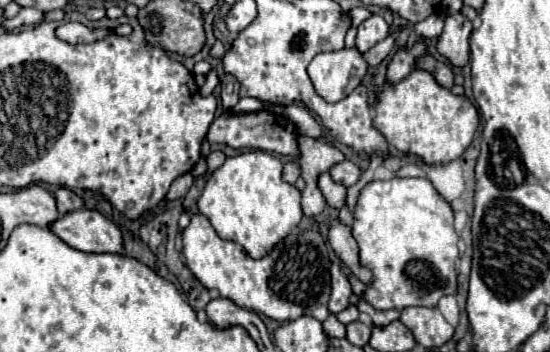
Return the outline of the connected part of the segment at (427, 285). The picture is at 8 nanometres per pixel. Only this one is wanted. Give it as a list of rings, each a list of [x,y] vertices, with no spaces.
[[[392,177],[388,181],[370,181],[358,195],[354,207],[352,235],[360,247],[360,263],[374,273],[374,281],[362,295],[374,309],[402,311],[410,305],[436,307],[444,295],[454,295],[458,287],[456,257],[458,257],[458,233],[454,231],[452,207],[438,195],[428,179],[402,179]]]

